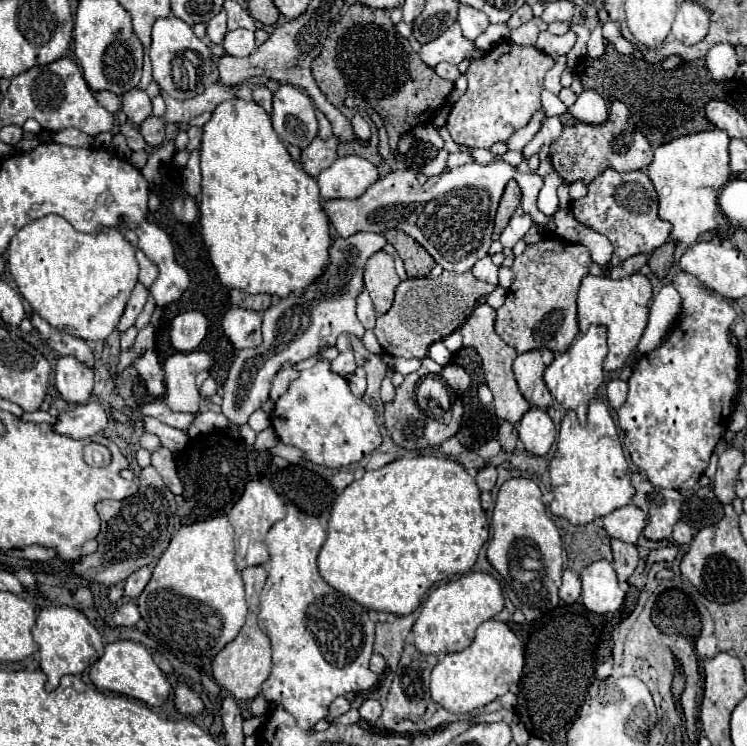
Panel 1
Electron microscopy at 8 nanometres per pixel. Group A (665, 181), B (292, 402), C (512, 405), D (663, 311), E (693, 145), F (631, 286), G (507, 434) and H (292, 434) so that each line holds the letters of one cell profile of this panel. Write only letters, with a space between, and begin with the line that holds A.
A E
B H
C
D
F
G

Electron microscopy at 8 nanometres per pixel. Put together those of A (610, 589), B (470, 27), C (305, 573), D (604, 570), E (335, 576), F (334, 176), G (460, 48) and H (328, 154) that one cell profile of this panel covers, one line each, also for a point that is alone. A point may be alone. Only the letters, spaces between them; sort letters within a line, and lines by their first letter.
A D
B
C
E
F
G
H

